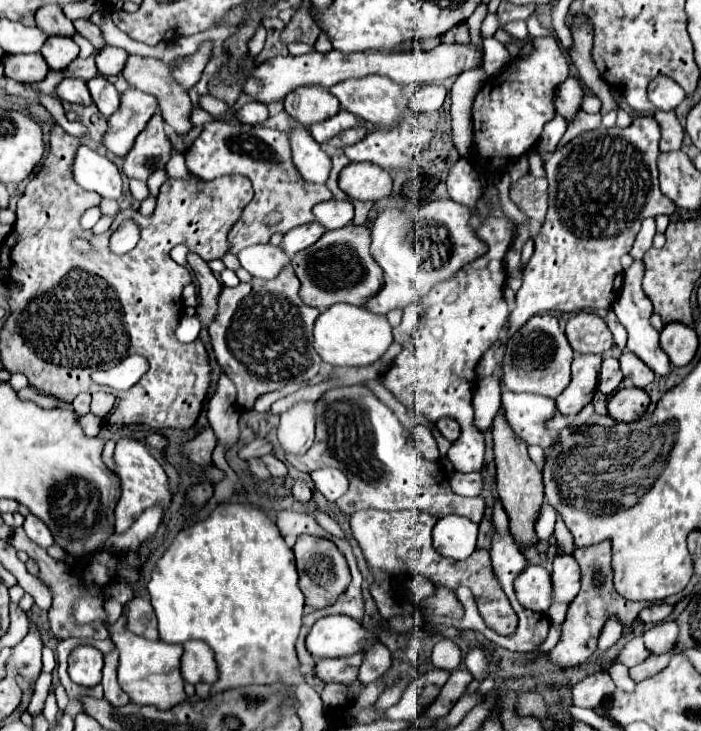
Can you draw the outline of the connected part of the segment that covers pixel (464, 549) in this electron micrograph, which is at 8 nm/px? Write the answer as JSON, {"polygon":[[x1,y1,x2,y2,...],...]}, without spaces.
{"polygon":[[446,516,432,530,432,546,438,554,452,560,466,560,476,548,478,524,462,516]]}

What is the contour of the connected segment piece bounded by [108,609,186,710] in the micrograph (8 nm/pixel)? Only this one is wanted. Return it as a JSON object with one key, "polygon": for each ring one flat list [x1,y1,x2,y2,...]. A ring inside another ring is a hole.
{"polygon":[[124,609,121,617,108,629,109,638,120,652,118,684,130,696,130,702,156,706,160,710,170,710,170,706,176,706,176,704,186,700,184,680,180,674,182,646,180,644,166,644,162,640,152,642,152,640,130,634,125,626,125,614,126,610]]}

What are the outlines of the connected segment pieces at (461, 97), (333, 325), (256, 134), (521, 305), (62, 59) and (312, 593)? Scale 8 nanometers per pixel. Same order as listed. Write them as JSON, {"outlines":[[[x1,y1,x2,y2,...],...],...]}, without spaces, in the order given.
{"outlines":[[[482,66,466,70,452,84,452,140,460,156,468,156,472,148,472,104,486,82,486,72]],[[334,304,324,310,314,324,314,348,330,366,368,366,376,362,392,344,392,328,386,316,352,304]],[[230,108,226,118,218,118,216,122,204,126,202,134,194,140,190,154,186,154,186,166,202,180,214,180,226,174,240,174,250,178,254,186,254,198,244,208,242,218,228,236,230,252,238,254,240,248,266,244,276,232,286,234,294,226,314,222,314,204,330,200,332,192,324,184,308,184,302,180,296,166,292,164,290,140,284,132,260,126,232,126,228,124,232,118,234,110]],[[640,116,624,130,586,132,550,156,544,164,550,184,546,220,534,238,534,254,522,270,516,308,502,342,536,314,600,310,616,302,622,288,620,258,630,252,642,220,676,210,658,186,658,142,658,122]],[[50,36,42,46,42,56,46,58,48,66,52,70,64,70,70,66,72,60,76,60,80,48,72,38,66,36]],[[300,536,292,550,296,554,300,590,306,596,306,604,316,610,334,604,340,598,340,594,346,590,346,586,350,584,350,568,344,554,336,548,332,540,316,538,316,536]]]}

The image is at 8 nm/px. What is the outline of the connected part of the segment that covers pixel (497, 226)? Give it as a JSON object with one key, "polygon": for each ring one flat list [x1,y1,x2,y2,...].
{"polygon":[[480,198,478,210,486,220,476,234,488,244,488,252,466,264,452,280,430,290,430,294,422,300,424,312,410,340,404,342,402,352,394,358,388,372,378,378,396,398,402,396,404,388,410,388,416,394,416,402,412,406,416,414,428,420,440,420,444,416,458,420,462,434,446,454,456,472,480,472,484,464,484,436,472,424,472,388,476,382,474,370,482,354,500,338,510,314,508,304,502,298,502,288,506,282,502,262,514,240,514,226,508,220,490,216,484,198]]}

